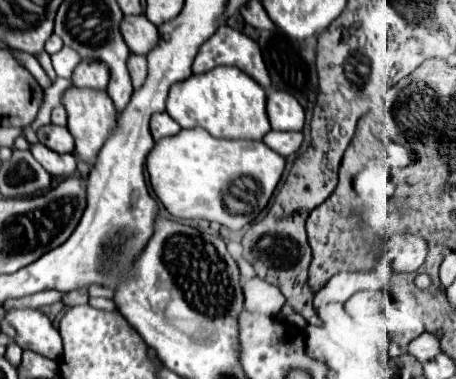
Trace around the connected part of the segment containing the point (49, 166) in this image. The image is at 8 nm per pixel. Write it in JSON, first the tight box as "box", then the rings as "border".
{"box":[30,143,76,177],"border":[[[30,143],[30,151],[36,161],[54,177],[70,177],[76,173],[76,159],[74,155],[60,155],[42,143]]]}

